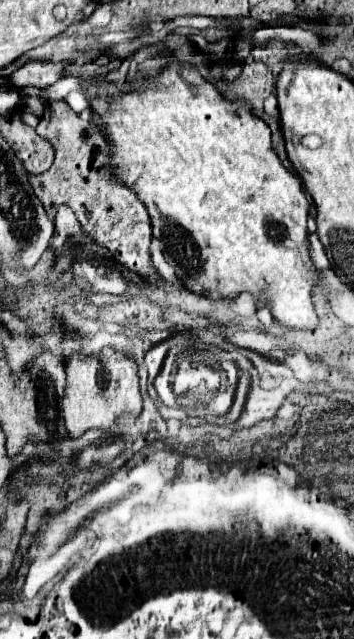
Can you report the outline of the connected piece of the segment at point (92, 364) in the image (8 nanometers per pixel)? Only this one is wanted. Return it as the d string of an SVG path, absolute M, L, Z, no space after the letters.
M105 349L91 357L71 355L67 359L65 373L67 373L67 387L63 397L63 415L71 439L81 437L89 429L109 431L111 423L123 415L139 417L141 393L139 393L137 365L123 351Z

